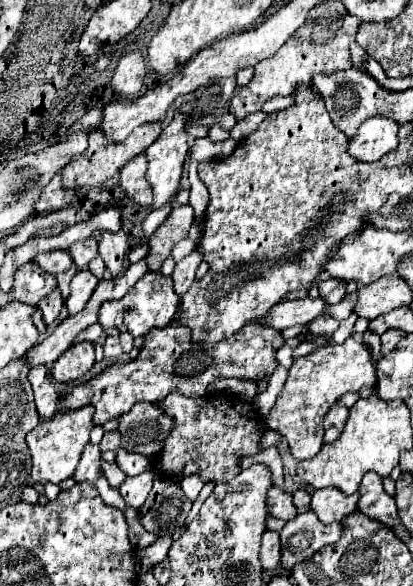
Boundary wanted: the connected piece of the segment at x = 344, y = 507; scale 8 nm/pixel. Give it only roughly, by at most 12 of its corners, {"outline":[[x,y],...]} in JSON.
{"outline":[[318,489],[310,507],[328,525],[356,509],[360,495]]}

